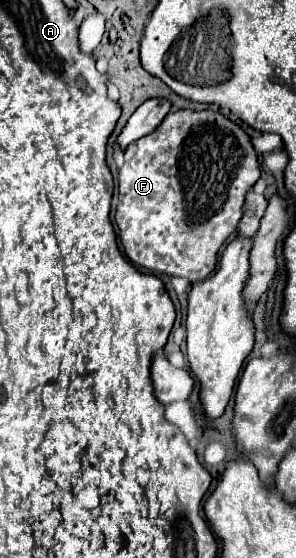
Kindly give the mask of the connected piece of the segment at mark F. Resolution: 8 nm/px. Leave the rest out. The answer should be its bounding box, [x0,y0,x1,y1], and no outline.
[115,110,259,282]

